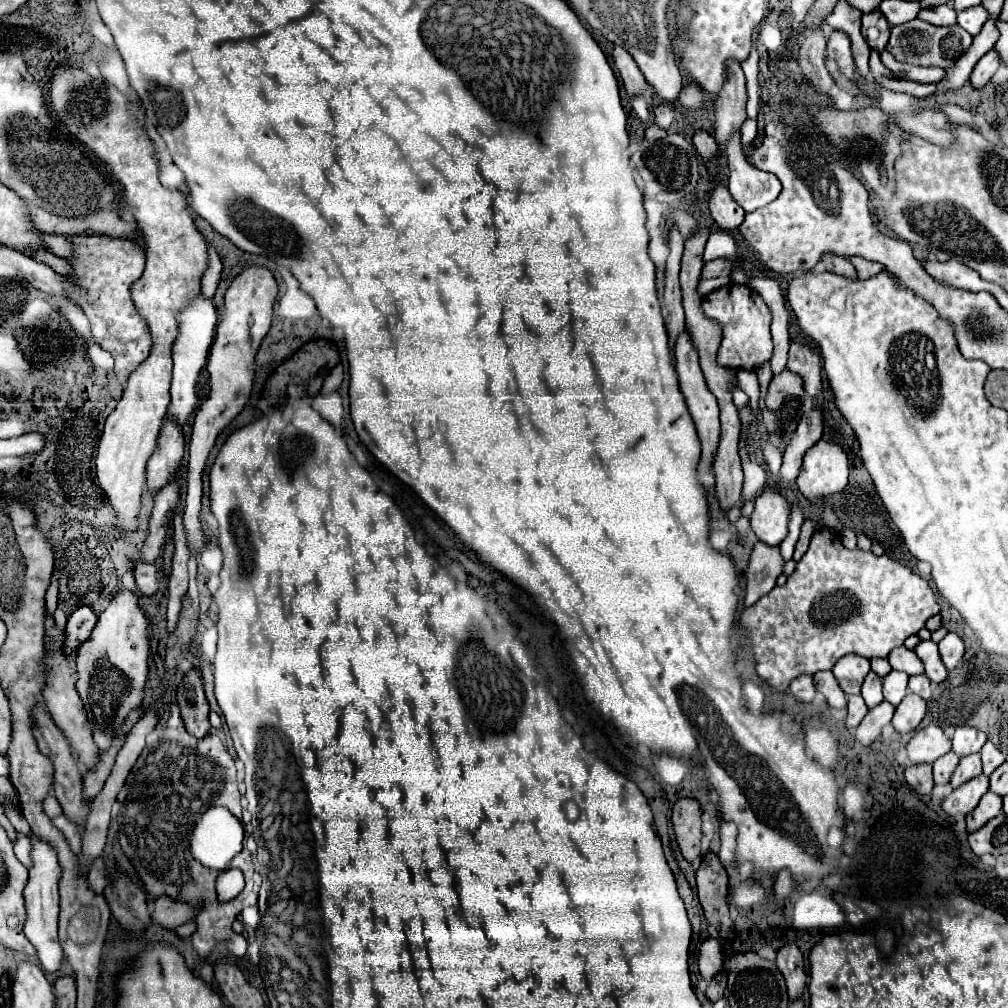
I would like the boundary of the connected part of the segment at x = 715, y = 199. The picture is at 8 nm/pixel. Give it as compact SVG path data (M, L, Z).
M718 177L712 179L712 189L708 195L708 211L710 211L710 217L714 219L714 223L724 231L738 229L746 215L744 209L732 199L728 187L722 185L722 181Z

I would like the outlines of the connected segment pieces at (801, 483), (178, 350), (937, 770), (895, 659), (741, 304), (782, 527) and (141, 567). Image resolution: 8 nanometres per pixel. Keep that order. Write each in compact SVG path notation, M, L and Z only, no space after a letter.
M818 441L814 447L810 447L806 451L804 465L802 465L802 471L796 481L798 491L806 499L810 499L810 501L824 499L828 495L840 493L846 485L848 485L848 457L842 451L842 447L838 447L836 443L830 443L830 441Z
M200 295L190 297L188 305L184 305L178 313L176 313L176 321L180 327L180 333L172 345L172 359L174 359L174 377L172 377L172 387L170 387L170 407L168 411L176 417L178 423L184 423L188 419L188 415L196 409L198 405L198 393L196 393L196 383L198 383L198 375L200 369L206 363L208 357L208 347L214 339L214 329L218 323L218 315L216 315L216 307L212 303L212 299Z
M952 751L946 753L946 755L942 755L940 759L936 759L934 761L934 783L936 785L946 785L950 781L952 773L954 773L958 761L960 761L958 755L952 753Z
M896 647L896 649L888 655L888 661L890 661L892 669L904 671L904 673L908 673L908 675L920 675L920 673L924 673L922 661L916 657L914 651L910 651L910 649L906 649L906 647Z
M726 285L702 299L702 311L708 319L714 319L722 327L722 341L718 347L716 361L720 367L748 369L754 371L758 365L772 357L772 335L770 335L770 311L762 303L760 295L746 285Z
M776 489L764 491L760 497L756 497L754 503L754 513L750 517L752 531L766 545L780 545L788 535L788 519L792 513L792 505Z
M138 563L134 567L134 579L138 589L144 595L154 595L158 591L158 567L150 565L150 563Z

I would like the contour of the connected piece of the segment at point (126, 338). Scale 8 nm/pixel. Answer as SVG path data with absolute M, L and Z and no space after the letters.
M68 235L68 241L72 247L72 259L68 259L72 275L66 279L84 289L84 293L72 293L70 299L88 317L96 343L114 355L116 377L126 385L130 373L148 357L152 347L148 323L130 299L130 285L144 271L144 249L132 239L116 239L108 235Z

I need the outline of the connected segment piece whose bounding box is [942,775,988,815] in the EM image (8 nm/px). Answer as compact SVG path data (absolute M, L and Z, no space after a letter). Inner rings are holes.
M980 775L976 779L970 779L968 783L956 787L944 801L942 801L942 809L948 815L968 815L980 801L980 797L988 791L988 777Z

